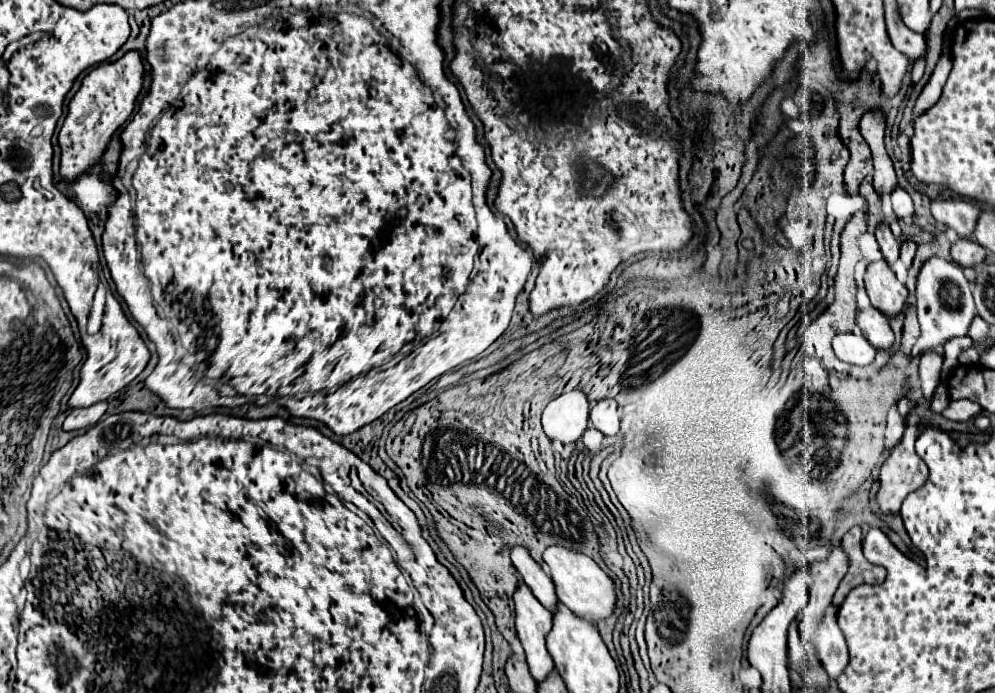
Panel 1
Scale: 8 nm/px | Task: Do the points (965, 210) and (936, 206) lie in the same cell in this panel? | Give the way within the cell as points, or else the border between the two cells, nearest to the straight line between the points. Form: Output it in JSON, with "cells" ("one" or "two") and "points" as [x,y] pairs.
{"cells":"one","points":[[951,210]]}

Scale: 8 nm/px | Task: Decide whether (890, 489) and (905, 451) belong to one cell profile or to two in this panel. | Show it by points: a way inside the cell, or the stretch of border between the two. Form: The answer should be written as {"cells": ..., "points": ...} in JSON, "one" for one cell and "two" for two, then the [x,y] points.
{"cells":"one","points":[[902,471]]}

